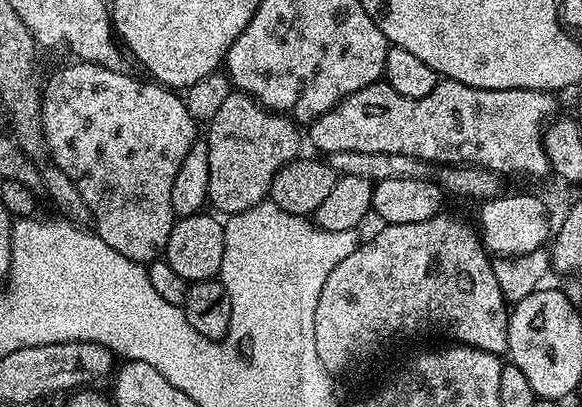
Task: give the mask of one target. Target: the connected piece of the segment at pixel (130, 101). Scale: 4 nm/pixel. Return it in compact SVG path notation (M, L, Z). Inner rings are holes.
M78 60L77 65L69 65L66 69L61 69L57 74L54 75L53 78L46 80L43 85L43 92L41 95L41 126L43 127L43 135L45 136L45 147L50 157L52 164L57 165L60 169L67 174L67 176L75 183L75 187L79 187L79 195L83 195L83 199L87 203L87 207L91 207L91 215L93 216L95 222L95 232L97 236L103 239L103 243L107 243L107 247L115 247L115 251L119 251L119 255L127 255L127 259L131 259L132 261L140 261L142 263L148 263L150 261L158 260L164 254L165 244L167 243L167 239L171 235L171 227L173 226L173 222L175 220L175 214L173 208L171 207L171 187L175 184L175 175L179 172L179 163L183 163L183 158L187 156L187 151L191 151L191 147L193 146L193 142L198 140L199 133L197 133L197 129L199 129L198 122L193 120L192 115L187 111L187 107L185 106L184 100L174 90L165 88L164 85L159 85L154 83L152 80L144 79L145 81L140 81L139 78L133 77L134 75L130 75L129 73L120 73L119 71L111 71L107 67L103 67L102 65L96 65L94 61L83 61Z

